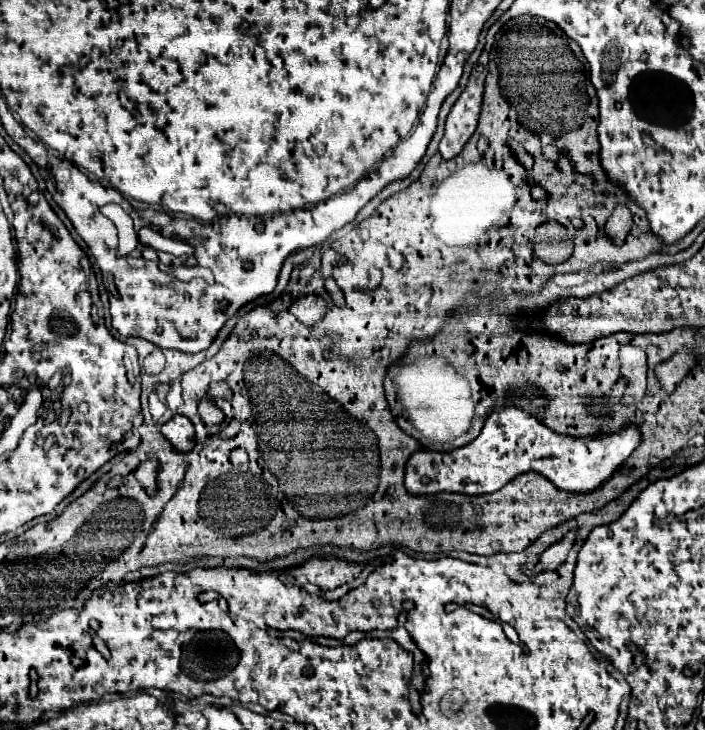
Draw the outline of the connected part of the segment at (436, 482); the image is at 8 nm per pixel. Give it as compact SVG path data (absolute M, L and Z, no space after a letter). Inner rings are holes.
M506 406L494 410L478 438L464 448L456 448L452 452L416 450L406 462L404 486L410 494L434 494L444 490L478 496L500 490L518 474L538 472L550 478L550 482L560 490L590 492L602 486L638 444L640 430L636 426L626 426L618 434L598 438L570 438L552 432L522 408Z

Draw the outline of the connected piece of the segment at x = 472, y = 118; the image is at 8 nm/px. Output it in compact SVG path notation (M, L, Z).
M480 60L474 72L470 74L466 90L460 94L460 98L456 100L446 118L446 132L438 148L444 160L458 156L478 126L478 116L482 110L484 78L486 78L486 64L484 60Z

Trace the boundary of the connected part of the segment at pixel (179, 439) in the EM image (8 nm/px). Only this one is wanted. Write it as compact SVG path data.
M176 414L172 420L168 420L166 424L160 426L160 432L170 440L170 444L178 450L178 452L190 452L196 444L196 434L194 434L194 426L186 416Z

